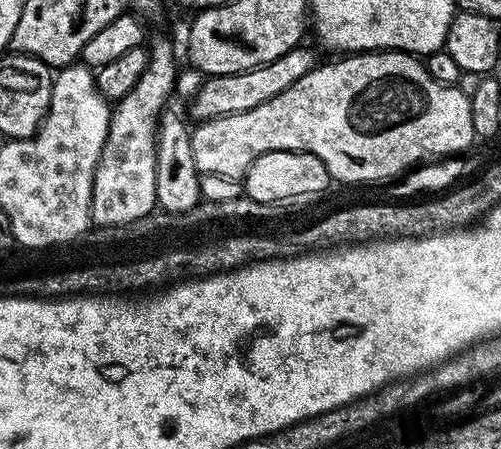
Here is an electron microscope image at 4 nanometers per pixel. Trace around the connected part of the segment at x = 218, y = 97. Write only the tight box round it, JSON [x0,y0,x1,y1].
[190,44,317,123]

